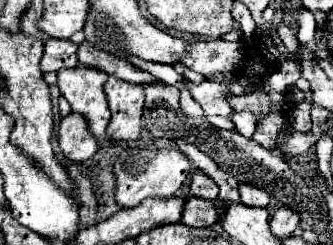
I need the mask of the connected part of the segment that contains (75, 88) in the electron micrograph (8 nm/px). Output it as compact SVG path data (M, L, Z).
M64 68L58 72L58 88L70 102L72 112L86 118L90 134L96 136L98 146L116 146L118 142L112 142L106 136L106 126L110 122L110 110L106 104L106 94L102 90L106 78L108 74L96 68Z

